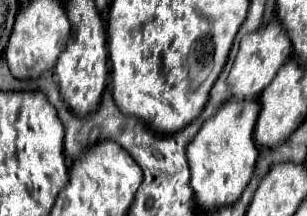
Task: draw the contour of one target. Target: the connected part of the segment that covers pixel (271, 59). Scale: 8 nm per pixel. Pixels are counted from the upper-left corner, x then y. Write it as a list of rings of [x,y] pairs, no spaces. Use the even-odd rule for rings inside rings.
[[[279,20],[243,36],[239,42],[239,52],[235,56],[233,68],[229,72],[229,88],[233,92],[233,98],[259,98],[267,84],[275,78],[277,70],[291,58],[291,54],[291,40]]]

